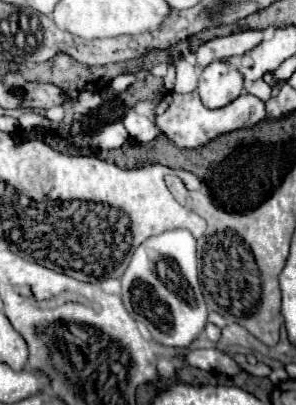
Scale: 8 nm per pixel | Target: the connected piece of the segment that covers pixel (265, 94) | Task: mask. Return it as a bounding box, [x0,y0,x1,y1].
[249,79,271,101]

